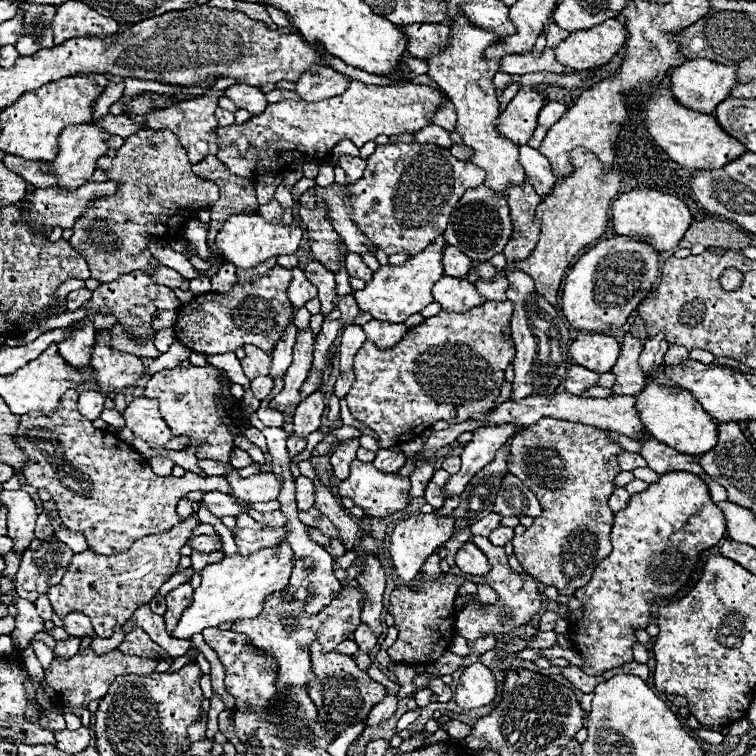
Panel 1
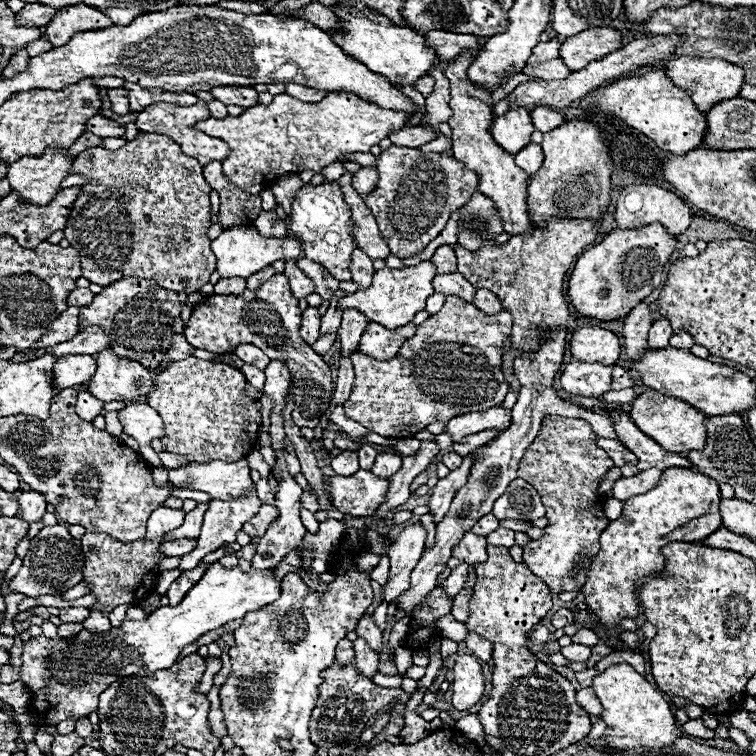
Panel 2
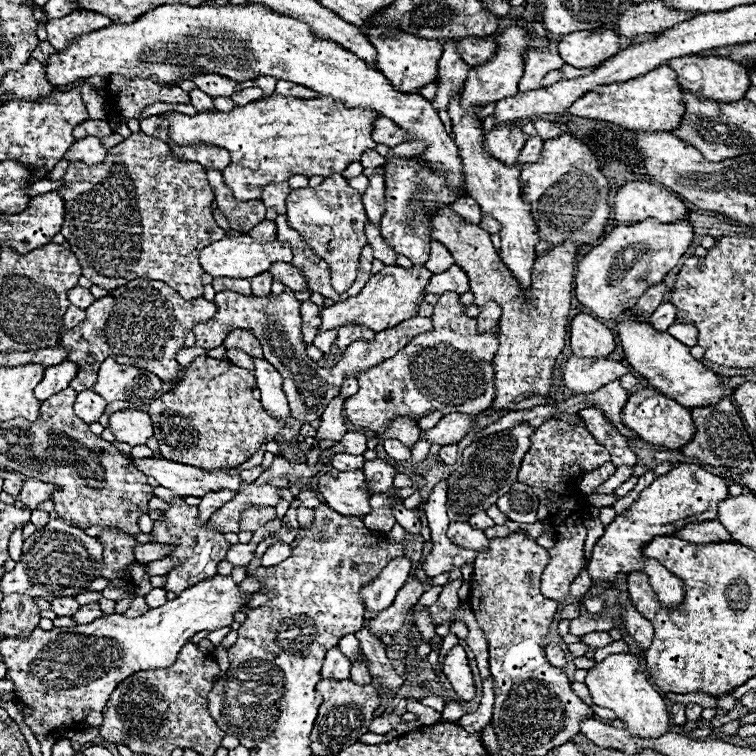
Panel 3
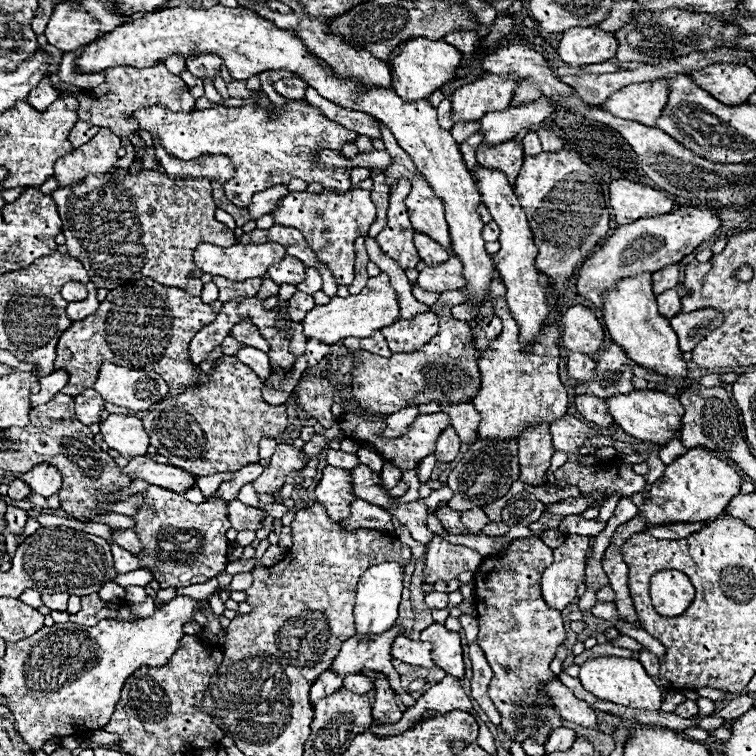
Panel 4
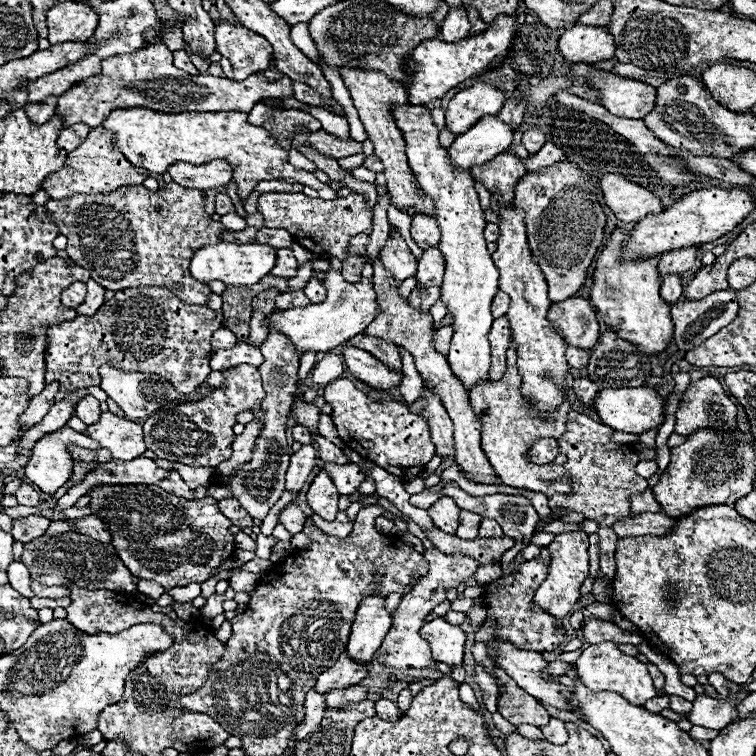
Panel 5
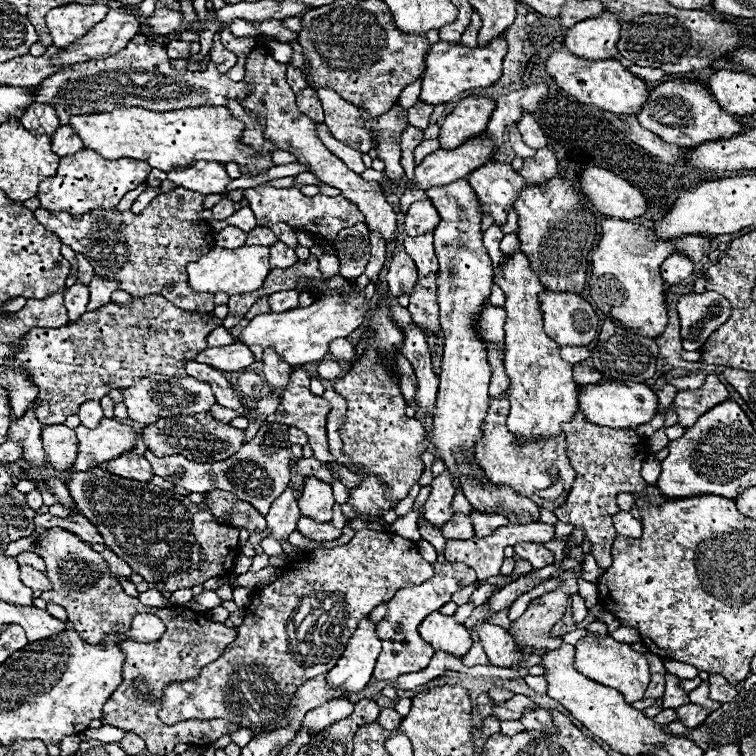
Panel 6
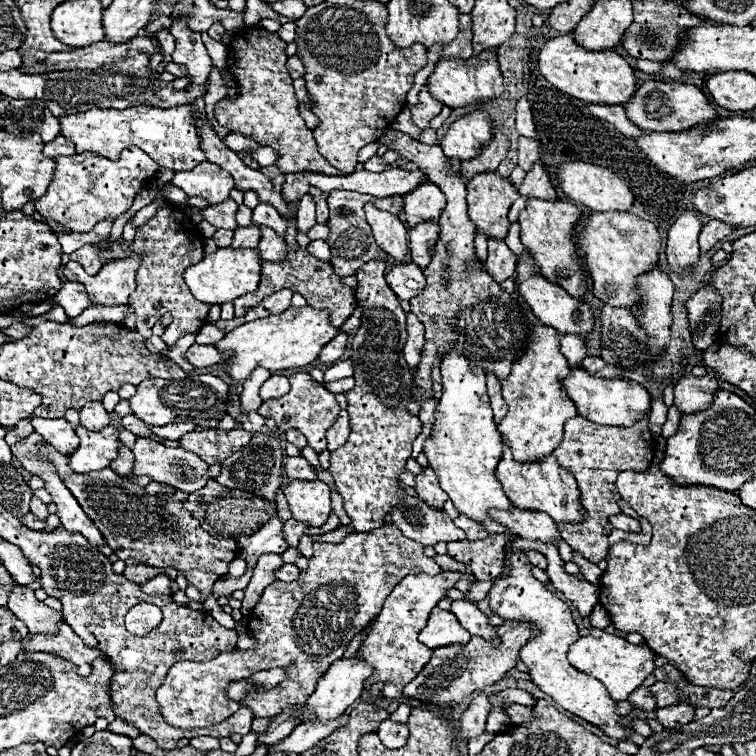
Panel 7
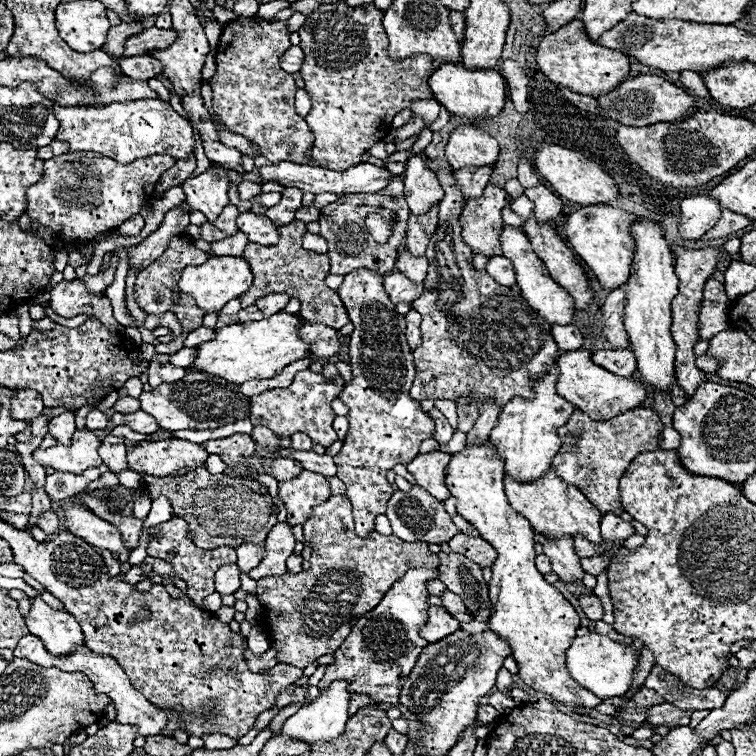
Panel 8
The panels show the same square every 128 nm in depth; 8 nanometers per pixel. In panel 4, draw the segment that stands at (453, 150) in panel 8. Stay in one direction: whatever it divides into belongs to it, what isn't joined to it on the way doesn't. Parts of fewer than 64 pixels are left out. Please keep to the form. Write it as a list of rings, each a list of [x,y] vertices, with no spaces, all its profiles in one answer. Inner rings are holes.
[[[484,74],[480,80],[460,86],[452,94],[452,122],[474,122],[486,112],[502,110],[510,104],[516,84],[496,74]]]

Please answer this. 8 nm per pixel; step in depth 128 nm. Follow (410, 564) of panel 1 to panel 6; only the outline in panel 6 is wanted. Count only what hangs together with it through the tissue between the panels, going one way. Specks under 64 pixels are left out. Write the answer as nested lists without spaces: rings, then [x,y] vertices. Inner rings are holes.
[[[364,618],[336,666],[326,674],[326,686],[342,688],[342,698],[352,698],[372,680],[372,668],[378,654],[380,640],[376,636],[376,626]]]

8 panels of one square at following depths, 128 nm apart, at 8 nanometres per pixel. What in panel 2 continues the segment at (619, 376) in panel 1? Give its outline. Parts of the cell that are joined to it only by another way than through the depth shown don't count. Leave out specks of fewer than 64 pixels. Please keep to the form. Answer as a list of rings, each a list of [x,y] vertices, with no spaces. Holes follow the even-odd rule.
[[[640,302],[626,316],[626,320],[624,320],[624,352],[630,362],[634,362],[636,356],[640,356],[640,352],[644,350],[644,346],[648,346],[646,338],[648,338],[652,320],[654,320],[654,312],[652,312],[650,304],[646,304],[646,302]]]

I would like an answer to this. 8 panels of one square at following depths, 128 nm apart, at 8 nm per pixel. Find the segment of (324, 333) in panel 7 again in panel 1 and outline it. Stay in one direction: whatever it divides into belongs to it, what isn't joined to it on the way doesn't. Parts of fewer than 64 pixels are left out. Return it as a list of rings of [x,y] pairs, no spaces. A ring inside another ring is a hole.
[[[428,246],[424,252],[416,254],[404,266],[382,266],[374,272],[372,282],[366,284],[364,290],[352,292],[360,310],[370,312],[376,320],[386,322],[404,322],[410,314],[422,312],[434,298],[432,298],[432,284],[442,276],[442,246]]]

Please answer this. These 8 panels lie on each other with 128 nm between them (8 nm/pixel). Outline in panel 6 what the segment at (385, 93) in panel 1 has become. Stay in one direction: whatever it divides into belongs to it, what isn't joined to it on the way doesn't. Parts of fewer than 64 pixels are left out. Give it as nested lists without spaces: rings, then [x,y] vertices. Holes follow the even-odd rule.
[[[120,106],[112,112],[102,114],[80,114],[72,116],[68,126],[80,136],[84,148],[96,150],[106,160],[118,158],[138,158],[148,160],[152,168],[170,172],[172,168],[186,168],[198,160],[216,160],[216,162],[238,162],[242,172],[256,174],[274,166],[270,162],[270,152],[252,156],[252,148],[238,142],[244,124],[236,120],[224,106],[198,106],[182,108],[168,112],[154,112],[140,106]]]

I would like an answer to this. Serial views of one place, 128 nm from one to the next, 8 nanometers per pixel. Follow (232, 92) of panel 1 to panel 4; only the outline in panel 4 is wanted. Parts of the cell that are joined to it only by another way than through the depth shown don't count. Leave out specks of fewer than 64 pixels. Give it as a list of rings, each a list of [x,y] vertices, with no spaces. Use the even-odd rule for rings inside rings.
[[[200,54],[200,56],[188,56],[186,66],[198,78],[204,78],[204,76],[214,78],[214,72],[216,68],[222,66],[222,60],[216,54]]]

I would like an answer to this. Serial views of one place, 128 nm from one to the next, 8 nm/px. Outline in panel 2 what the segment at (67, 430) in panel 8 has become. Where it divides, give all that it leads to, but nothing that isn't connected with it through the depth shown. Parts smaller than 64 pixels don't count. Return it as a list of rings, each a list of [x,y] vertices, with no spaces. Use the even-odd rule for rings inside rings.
[[[24,490],[18,498],[18,514],[16,516],[24,516],[24,520],[28,522],[38,522],[42,518],[42,514],[46,512],[46,496],[42,492],[36,490]]]

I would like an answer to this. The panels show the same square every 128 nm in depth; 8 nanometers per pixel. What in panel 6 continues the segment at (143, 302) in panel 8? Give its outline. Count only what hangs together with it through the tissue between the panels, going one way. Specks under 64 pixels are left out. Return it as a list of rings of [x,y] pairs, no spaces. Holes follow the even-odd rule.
[[[174,188],[168,194],[156,196],[138,216],[132,214],[130,210],[116,212],[114,208],[110,208],[108,212],[90,212],[90,216],[66,216],[66,214],[52,216],[52,212],[44,212],[42,208],[38,208],[34,216],[46,230],[56,234],[62,240],[62,244],[70,246],[74,252],[84,254],[94,266],[96,276],[120,280],[122,290],[126,290],[134,298],[140,300],[150,294],[160,294],[182,310],[208,314],[214,310],[214,296],[192,292],[192,288],[188,288],[188,276],[186,276],[186,264],[196,262],[200,256],[204,256],[214,248],[214,230],[208,224],[204,224],[204,220],[198,216],[198,212],[204,210],[202,200],[204,198],[198,192],[188,192],[186,188]]]

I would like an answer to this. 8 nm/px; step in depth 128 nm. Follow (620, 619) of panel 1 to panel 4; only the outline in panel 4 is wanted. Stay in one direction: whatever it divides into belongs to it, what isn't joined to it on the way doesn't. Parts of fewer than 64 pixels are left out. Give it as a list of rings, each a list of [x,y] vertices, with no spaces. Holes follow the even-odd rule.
[[[690,448],[670,466],[666,466],[660,480],[650,484],[648,500],[640,506],[638,514],[646,518],[646,524],[670,524],[672,520],[714,520],[716,516],[724,514],[724,506],[728,506],[728,502],[740,494],[740,486],[742,478],[728,460],[718,458],[718,454],[708,448]],[[664,570],[650,580],[650,596],[660,614],[676,616],[694,600],[694,586],[682,572]]]

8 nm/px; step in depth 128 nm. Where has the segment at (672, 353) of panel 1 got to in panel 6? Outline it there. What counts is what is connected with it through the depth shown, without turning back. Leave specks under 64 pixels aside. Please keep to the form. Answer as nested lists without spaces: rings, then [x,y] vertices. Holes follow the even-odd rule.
[[[690,292],[678,298],[684,350],[700,350],[708,336],[730,316],[730,302],[716,292]]]

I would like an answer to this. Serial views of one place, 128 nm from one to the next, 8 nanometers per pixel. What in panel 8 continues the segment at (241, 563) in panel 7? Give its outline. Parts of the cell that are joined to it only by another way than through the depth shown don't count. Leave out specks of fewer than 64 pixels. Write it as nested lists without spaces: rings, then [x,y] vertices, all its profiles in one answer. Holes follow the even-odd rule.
[[[226,564],[216,572],[216,592],[218,594],[234,594],[240,590],[240,570],[236,564]]]

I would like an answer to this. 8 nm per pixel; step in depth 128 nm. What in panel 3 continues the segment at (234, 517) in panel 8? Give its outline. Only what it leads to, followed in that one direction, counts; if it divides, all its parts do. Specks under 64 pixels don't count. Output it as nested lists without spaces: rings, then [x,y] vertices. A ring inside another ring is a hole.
[[[266,506],[266,508],[246,508],[246,510],[242,510],[240,530],[256,532],[260,526],[264,526],[268,520],[274,520],[274,518],[276,518],[276,510],[272,506]]]

